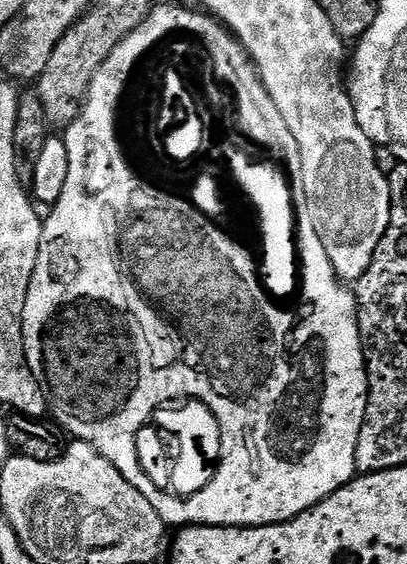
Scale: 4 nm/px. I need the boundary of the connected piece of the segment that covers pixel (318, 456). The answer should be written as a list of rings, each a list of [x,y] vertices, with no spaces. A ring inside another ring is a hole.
[[[132,31],[127,34],[125,41],[121,45],[117,45],[117,49],[113,49],[113,53],[109,53],[105,65],[101,65],[101,69],[93,77],[91,87],[87,90],[87,102],[84,103],[83,110],[71,122],[70,127],[66,128],[65,138],[67,140],[67,148],[69,149],[69,178],[65,180],[65,189],[62,191],[61,197],[50,208],[51,216],[46,216],[43,219],[43,236],[41,237],[41,245],[37,253],[37,269],[33,269],[33,277],[29,281],[29,293],[25,297],[25,309],[23,310],[23,352],[27,358],[29,369],[35,374],[35,380],[37,380],[39,386],[43,388],[47,396],[50,418],[68,436],[71,434],[70,438],[72,440],[93,445],[93,449],[97,449],[97,453],[101,453],[101,457],[105,457],[105,461],[109,461],[113,465],[113,469],[117,469],[117,473],[121,473],[121,477],[125,477],[125,481],[129,481],[129,485],[133,485],[133,489],[137,489],[137,493],[141,493],[141,497],[145,497],[145,501],[149,501],[149,505],[153,505],[153,509],[157,509],[157,513],[163,518],[166,526],[171,527],[173,525],[175,529],[182,529],[184,527],[268,527],[274,523],[284,523],[290,519],[295,519],[302,512],[310,511],[312,507],[315,507],[323,499],[327,499],[332,493],[339,491],[344,484],[350,483],[357,473],[357,438],[360,437],[361,425],[365,421],[365,409],[367,408],[367,365],[363,361],[363,342],[359,336],[359,309],[357,300],[350,290],[346,291],[343,288],[346,286],[341,282],[339,276],[336,275],[333,265],[329,261],[329,253],[325,253],[325,245],[321,245],[321,237],[317,237],[317,229],[313,229],[313,217],[309,217],[309,213],[303,213],[303,217],[301,217],[301,227],[303,227],[301,229],[301,247],[303,247],[303,257],[305,257],[307,287],[305,287],[305,299],[303,299],[303,307],[300,307],[299,316],[292,317],[292,315],[280,314],[280,311],[272,310],[271,305],[260,294],[259,287],[255,286],[255,276],[252,275],[251,263],[248,262],[247,256],[243,254],[243,251],[239,251],[239,248],[229,243],[227,239],[224,239],[223,235],[220,235],[218,231],[214,231],[214,228],[211,228],[209,223],[204,223],[199,215],[181,209],[180,206],[176,205],[171,199],[167,199],[166,196],[157,197],[157,192],[153,187],[143,187],[143,183],[139,183],[139,179],[135,179],[135,175],[131,175],[131,171],[127,171],[127,167],[123,167],[122,159],[119,157],[118,148],[115,148],[114,136],[111,132],[111,116],[115,107],[115,101],[119,97],[119,91],[123,87],[123,81],[125,81],[125,77],[127,77],[127,73],[129,73],[135,57],[137,57],[135,53],[139,53],[137,51],[139,43],[135,39],[130,39],[130,37],[133,37]],[[186,371],[191,373],[191,379],[195,383],[192,383],[193,385],[181,385],[176,388],[175,384],[178,383],[175,382],[178,381],[179,375],[185,374]],[[176,390],[181,395],[197,395],[198,400],[205,401],[207,405],[214,408],[218,416],[217,425],[220,426],[220,457],[215,467],[215,475],[203,489],[186,497],[171,495],[168,491],[163,491],[157,485],[153,485],[153,481],[149,481],[149,477],[139,460],[139,450],[135,444],[135,438],[139,436],[139,430],[145,425],[145,417],[148,415],[148,412],[151,411],[152,407],[155,407],[155,404],[159,404],[160,400],[165,399],[168,395],[173,396]]]

